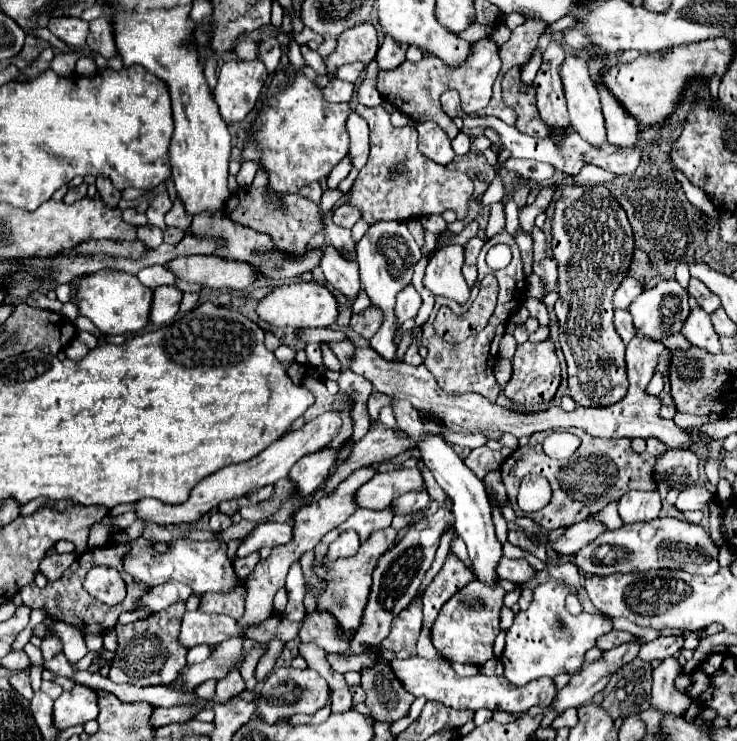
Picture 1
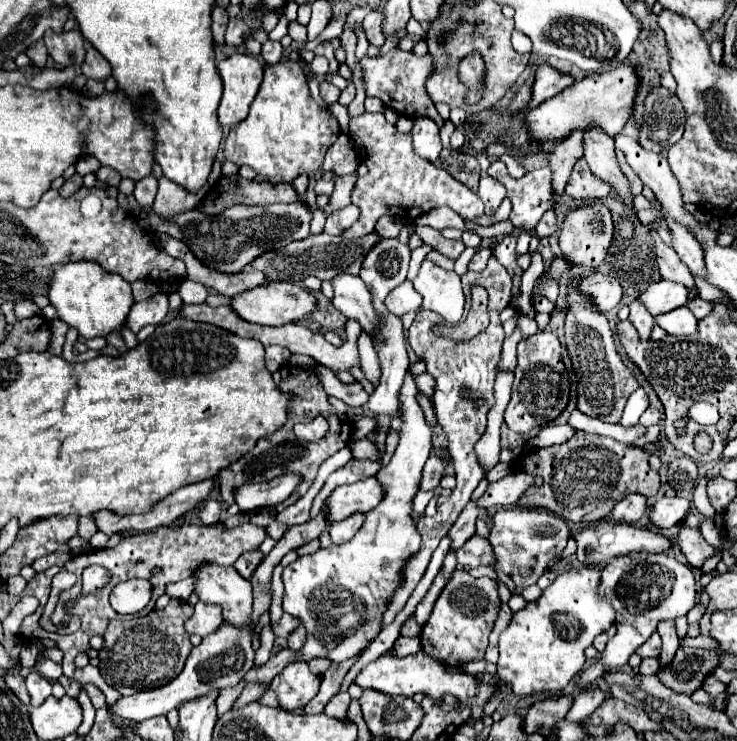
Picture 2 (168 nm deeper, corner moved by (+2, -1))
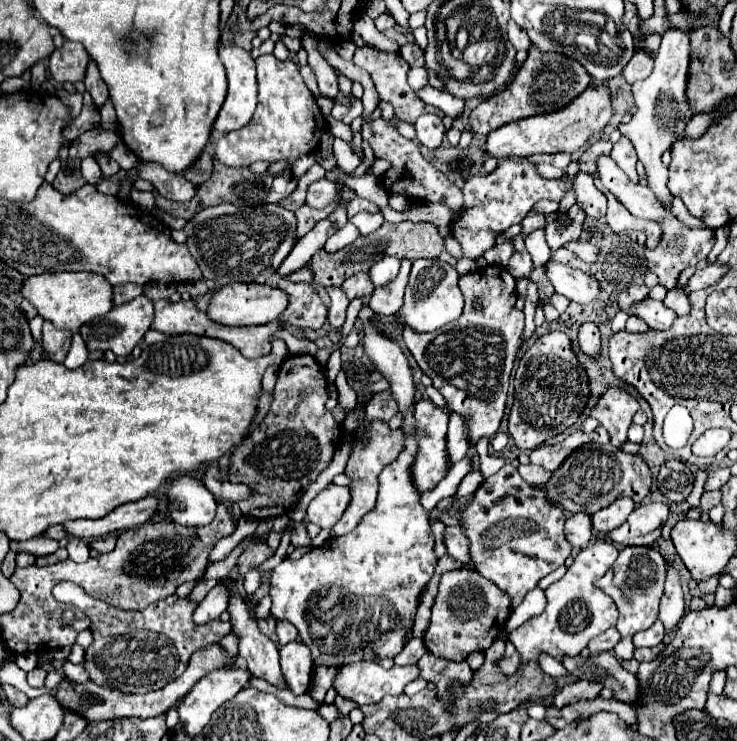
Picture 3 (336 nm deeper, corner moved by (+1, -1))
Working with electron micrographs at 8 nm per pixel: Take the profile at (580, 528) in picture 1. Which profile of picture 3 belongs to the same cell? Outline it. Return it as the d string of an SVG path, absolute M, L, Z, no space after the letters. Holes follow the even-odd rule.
M507 463L499 473L487 477L479 485L477 493L473 495L473 501L461 513L463 513L461 523L463 523L465 535L471 541L471 557L473 557L475 569L511 597L511 609L515 609L523 601L523 597L537 587L541 577L561 567L565 559L571 555L571 545L563 533L565 519L567 519L565 513L549 501L545 491L531 489L511 463Z

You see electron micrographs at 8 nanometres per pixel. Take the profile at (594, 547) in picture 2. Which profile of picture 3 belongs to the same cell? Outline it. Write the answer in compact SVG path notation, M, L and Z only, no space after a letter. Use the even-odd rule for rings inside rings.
M575 513L567 519L565 523L565 535L569 539L569 543L575 549L583 549L587 547L587 543L593 537L593 525L591 525L591 517L587 513Z

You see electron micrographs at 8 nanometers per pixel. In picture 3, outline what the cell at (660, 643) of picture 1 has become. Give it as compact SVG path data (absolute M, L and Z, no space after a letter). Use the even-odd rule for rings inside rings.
M655 621L655 625L651 625L649 629L637 633L637 635L633 637L633 645L635 645L637 649L641 649L641 647L653 647L653 645L659 645L659 643L663 641L663 635L665 635L665 633L663 633L661 621Z

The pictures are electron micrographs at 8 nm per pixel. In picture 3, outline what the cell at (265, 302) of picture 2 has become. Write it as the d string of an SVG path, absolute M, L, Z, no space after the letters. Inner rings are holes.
M225 285L211 299L207 315L221 325L265 325L265 323L277 321L279 315L285 311L287 303L289 303L289 299L285 297L285 293L279 287L271 287L271 285Z

